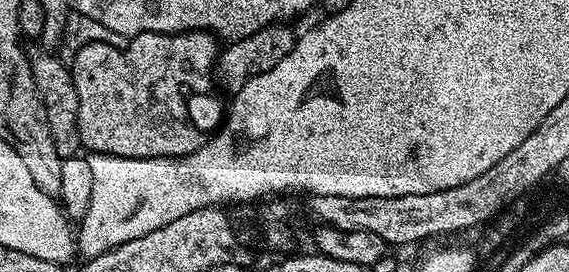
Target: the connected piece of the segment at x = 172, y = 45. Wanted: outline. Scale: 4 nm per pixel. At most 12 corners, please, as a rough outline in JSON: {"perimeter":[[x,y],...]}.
{"perimeter":[[209,31],[84,45],[87,152],[193,155],[224,122]]}

